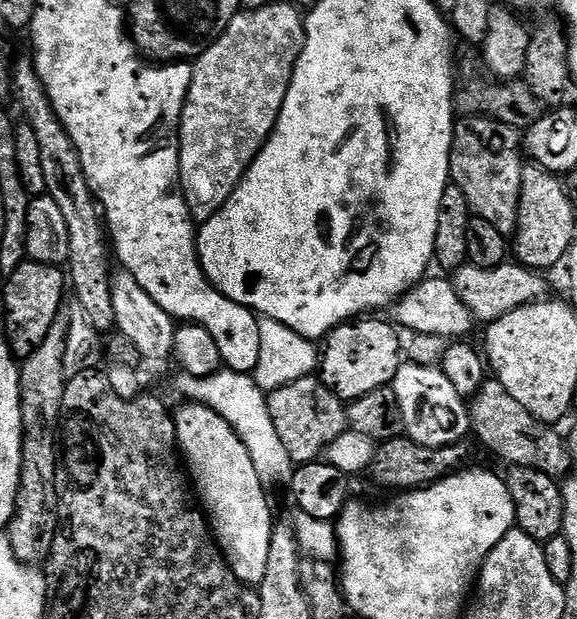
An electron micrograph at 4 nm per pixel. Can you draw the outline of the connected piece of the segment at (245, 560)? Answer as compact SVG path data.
M199 402L185 405L185 408L175 409L174 412L176 447L194 485L195 495L207 515L220 551L224 552L230 564L231 572L244 584L259 586L266 575L274 527L272 508L264 493L266 484L260 480L251 454L226 418Z

